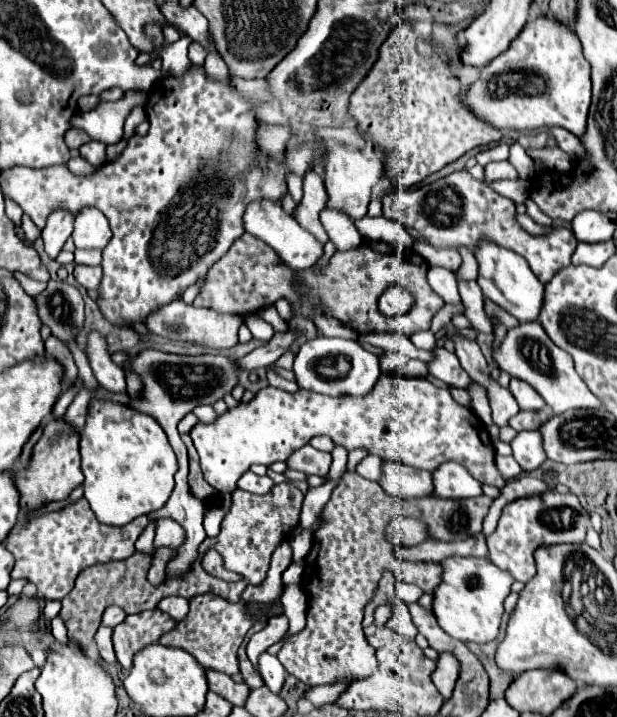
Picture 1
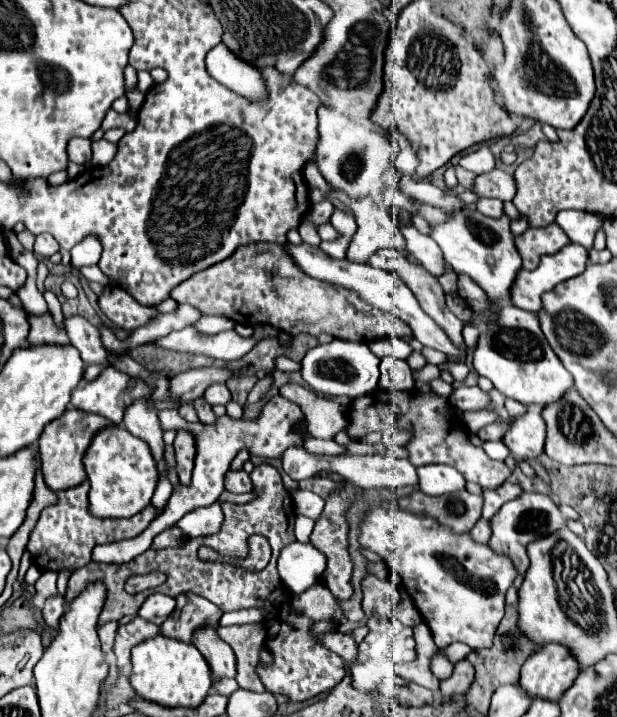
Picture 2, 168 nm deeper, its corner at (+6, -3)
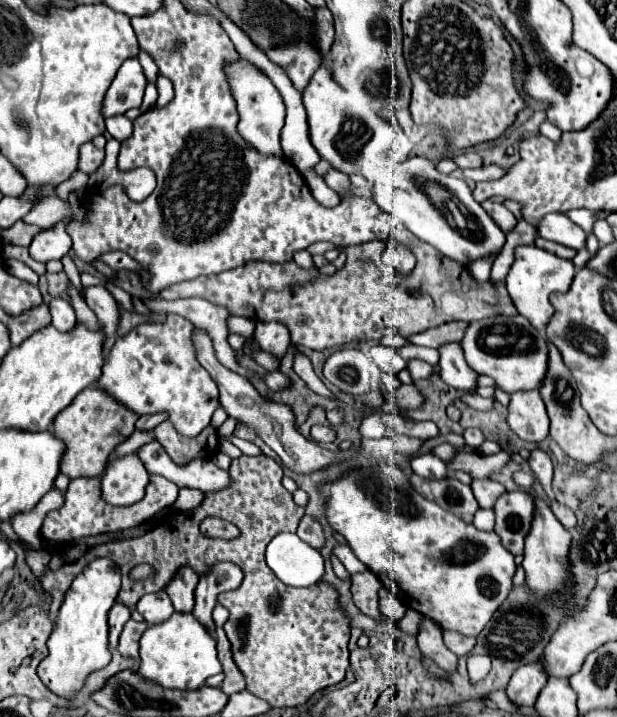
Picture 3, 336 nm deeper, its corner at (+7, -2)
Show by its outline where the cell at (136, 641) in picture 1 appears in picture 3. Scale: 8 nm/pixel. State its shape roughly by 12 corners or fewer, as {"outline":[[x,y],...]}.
{"outline":[[129,621],[119,639],[123,657],[139,657],[139,639],[147,623]]}

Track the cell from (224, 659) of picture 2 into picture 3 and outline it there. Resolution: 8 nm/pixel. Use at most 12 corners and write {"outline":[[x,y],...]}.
{"outline":[[217,563],[199,579],[193,615],[215,633],[217,595],[239,587],[243,571]]}

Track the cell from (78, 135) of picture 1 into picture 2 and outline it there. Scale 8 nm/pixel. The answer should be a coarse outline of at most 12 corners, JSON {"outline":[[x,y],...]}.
{"outline":[[72,138],[68,156],[72,162],[86,166],[92,158],[88,138]]}

